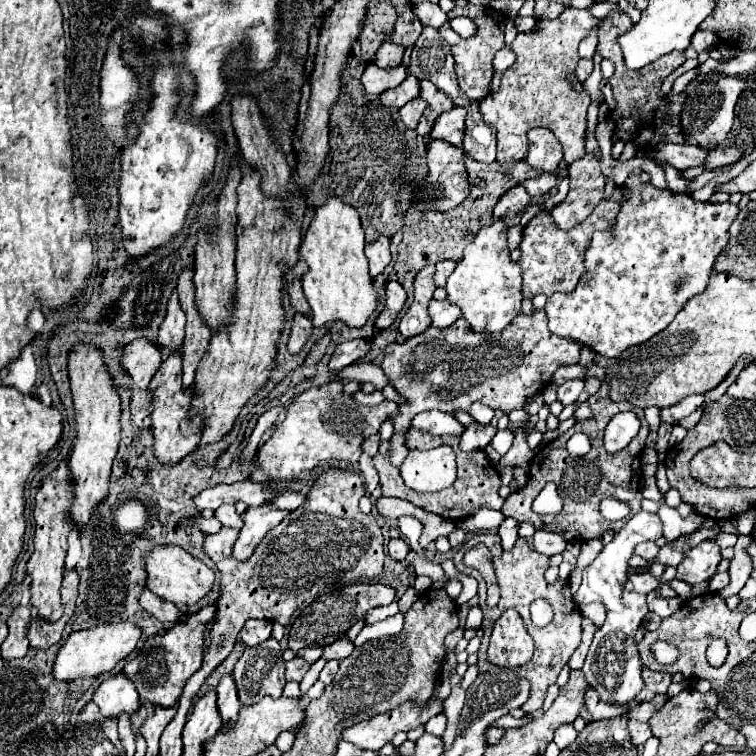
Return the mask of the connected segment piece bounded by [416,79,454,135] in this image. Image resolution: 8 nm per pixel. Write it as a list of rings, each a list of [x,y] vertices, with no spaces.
[[[420,79],[420,97],[428,103],[428,107],[424,109],[422,117],[420,117],[420,123],[416,127],[416,133],[418,135],[428,135],[430,129],[432,129],[432,121],[442,113],[442,111],[448,111],[454,107],[454,103],[444,95],[440,93],[430,81],[424,81]]]

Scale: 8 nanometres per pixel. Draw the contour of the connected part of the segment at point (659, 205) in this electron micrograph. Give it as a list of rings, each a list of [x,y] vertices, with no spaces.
[[[630,175],[626,183],[632,193],[620,209],[610,231],[594,231],[584,257],[584,275],[572,293],[554,293],[544,307],[548,315],[548,329],[564,339],[578,341],[604,357],[618,357],[624,349],[640,345],[666,329],[684,303],[702,293],[708,275],[720,251],[728,241],[728,227],[738,215],[732,203],[700,203],[688,193],[674,193],[670,189],[656,189],[644,185],[638,175]]]

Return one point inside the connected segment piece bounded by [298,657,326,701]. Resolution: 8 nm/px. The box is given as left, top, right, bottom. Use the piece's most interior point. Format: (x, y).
(311, 677)

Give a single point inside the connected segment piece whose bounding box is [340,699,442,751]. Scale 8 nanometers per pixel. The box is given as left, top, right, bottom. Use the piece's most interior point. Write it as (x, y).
(376, 732)

